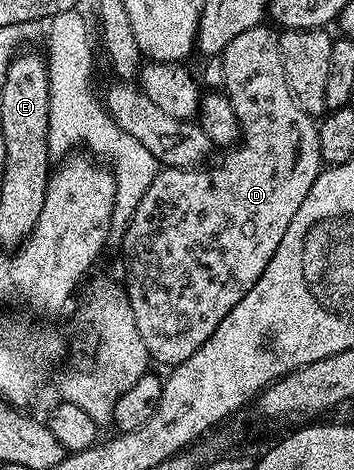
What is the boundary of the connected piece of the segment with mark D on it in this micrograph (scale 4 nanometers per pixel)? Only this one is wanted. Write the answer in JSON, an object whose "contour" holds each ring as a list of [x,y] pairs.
{"contour":[[[266,25],[244,29],[244,33],[239,33],[236,37],[232,37],[232,41],[228,41],[221,56],[223,59],[222,87],[238,118],[240,142],[236,149],[227,150],[223,154],[226,156],[219,163],[211,162],[209,165],[197,167],[162,167],[158,176],[152,181],[152,185],[148,185],[148,193],[144,193],[140,205],[136,205],[130,218],[130,224],[127,225],[126,232],[120,240],[122,255],[126,258],[124,286],[128,301],[132,305],[132,317],[136,317],[136,329],[140,329],[140,337],[144,337],[144,345],[148,349],[151,360],[155,364],[167,363],[167,368],[170,369],[177,367],[179,363],[188,361],[188,357],[192,357],[192,353],[196,353],[196,349],[200,349],[200,345],[204,345],[204,341],[212,337],[216,325],[224,321],[226,314],[242,300],[244,293],[248,293],[248,289],[256,285],[260,273],[264,273],[268,261],[272,261],[272,253],[276,253],[276,245],[280,245],[280,237],[284,237],[292,217],[296,217],[296,209],[300,209],[304,197],[308,197],[308,189],[312,189],[316,177],[324,170],[320,157],[318,123],[308,113],[304,113],[304,109],[300,109],[300,105],[290,91],[284,73],[284,61],[280,53],[278,35],[270,32]]]}

